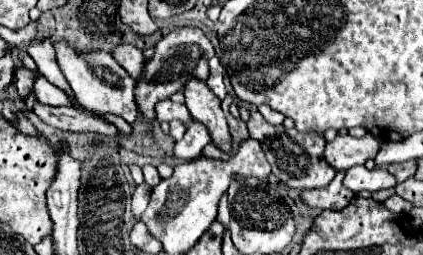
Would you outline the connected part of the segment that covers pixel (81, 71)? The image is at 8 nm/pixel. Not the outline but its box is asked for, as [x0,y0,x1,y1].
[55,40,137,124]

